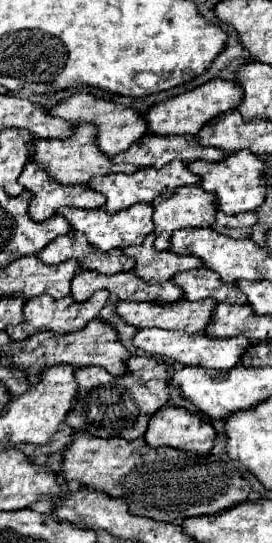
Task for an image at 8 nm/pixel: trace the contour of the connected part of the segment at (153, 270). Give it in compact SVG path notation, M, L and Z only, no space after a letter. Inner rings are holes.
M169 250L163 252L147 252L145 256L137 256L133 272L149 284L161 284L171 280L177 272L199 268L201 260L195 256L179 256ZM145 258L145 260L143 260Z

